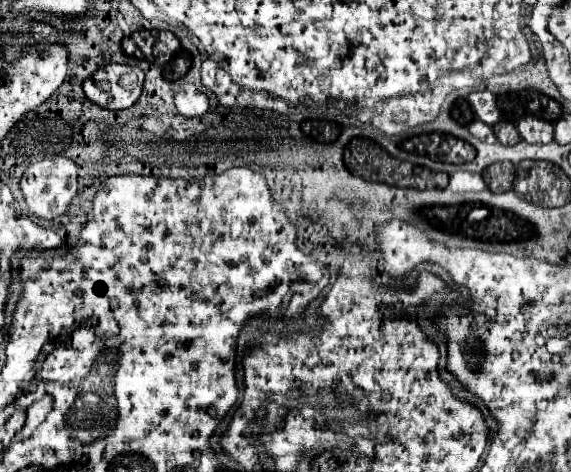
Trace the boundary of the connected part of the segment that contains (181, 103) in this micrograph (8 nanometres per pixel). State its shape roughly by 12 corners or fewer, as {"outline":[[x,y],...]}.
{"outline":[[185,84],[175,94],[179,114],[193,118],[209,110],[209,98]]}

